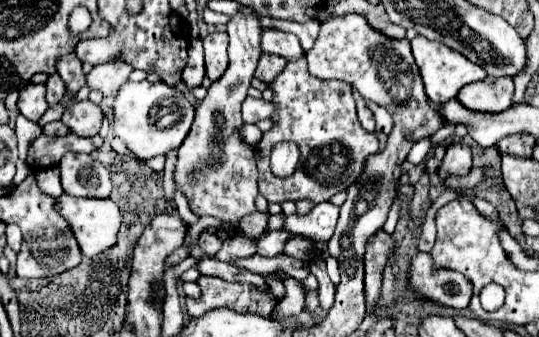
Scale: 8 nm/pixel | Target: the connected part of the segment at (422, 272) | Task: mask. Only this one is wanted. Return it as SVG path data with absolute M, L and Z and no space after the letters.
M419 252L411 258L411 288L429 300L457 310L467 308L473 294L473 286L463 274L447 268L435 270L429 252Z

